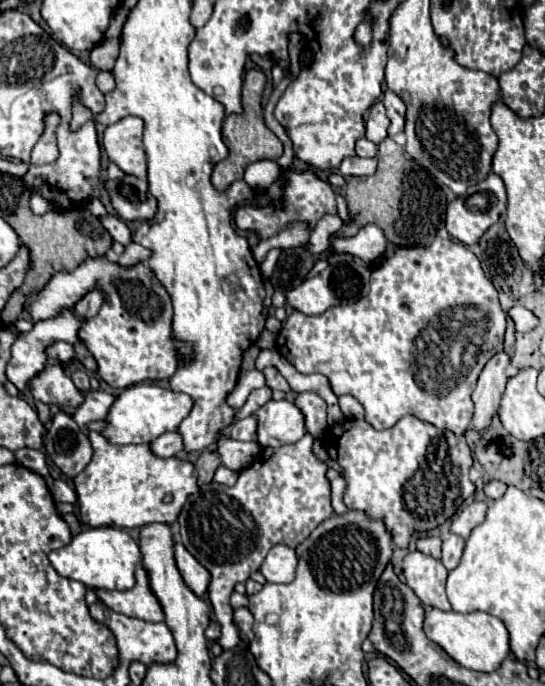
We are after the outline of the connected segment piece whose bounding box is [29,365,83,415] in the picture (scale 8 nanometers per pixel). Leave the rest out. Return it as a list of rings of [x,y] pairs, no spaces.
[[[61,365],[45,367],[31,381],[29,387],[35,399],[47,405],[57,405],[61,411],[67,411],[69,415],[75,413],[75,405],[83,403],[83,393],[75,389],[71,377],[65,373]]]

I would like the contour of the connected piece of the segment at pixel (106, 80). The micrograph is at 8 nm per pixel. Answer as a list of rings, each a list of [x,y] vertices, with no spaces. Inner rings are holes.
[[[99,71],[97,75],[97,87],[101,93],[111,93],[115,89],[115,79],[113,79],[113,73],[109,71]]]

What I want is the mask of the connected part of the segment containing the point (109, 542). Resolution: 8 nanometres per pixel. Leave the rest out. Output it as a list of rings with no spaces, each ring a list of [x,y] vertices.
[[[117,527],[87,529],[73,537],[73,541],[57,551],[49,553],[49,561],[55,571],[67,579],[75,579],[93,589],[117,589],[125,591],[135,585],[135,567],[141,561],[137,541]]]

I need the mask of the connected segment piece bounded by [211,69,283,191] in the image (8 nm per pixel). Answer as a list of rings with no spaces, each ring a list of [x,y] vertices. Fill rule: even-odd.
[[[251,69],[245,75],[243,81],[243,113],[241,115],[227,115],[225,123],[223,123],[223,141],[229,149],[227,159],[219,161],[213,169],[211,175],[211,183],[215,185],[215,189],[225,191],[233,181],[243,179],[243,171],[249,163],[261,161],[261,159],[277,159],[283,155],[283,145],[281,141],[275,137],[275,133],[265,125],[263,121],[263,113],[261,113],[261,99],[263,99],[263,91],[267,85],[267,77],[261,69]]]

